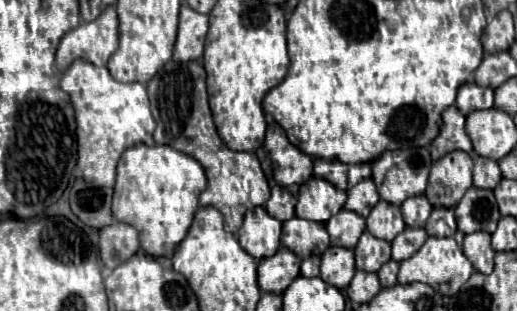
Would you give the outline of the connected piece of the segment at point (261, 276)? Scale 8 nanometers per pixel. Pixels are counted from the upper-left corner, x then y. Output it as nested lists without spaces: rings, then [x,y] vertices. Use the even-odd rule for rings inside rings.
[[[279,248],[277,254],[263,258],[257,268],[257,282],[263,292],[283,294],[287,286],[299,276],[301,260],[287,248]]]

